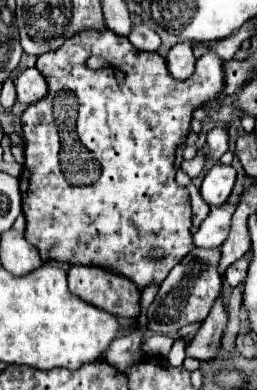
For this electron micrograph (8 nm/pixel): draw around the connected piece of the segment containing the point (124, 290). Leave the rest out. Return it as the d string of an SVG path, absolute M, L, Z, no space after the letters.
M70 266L68 286L70 292L78 298L98 308L106 308L106 312L114 316L132 318L140 312L138 288L122 274L106 270L102 266Z

